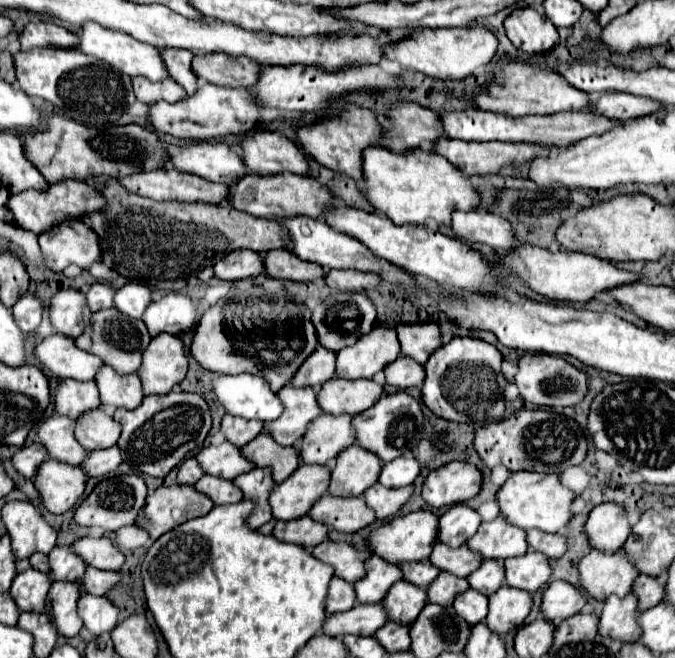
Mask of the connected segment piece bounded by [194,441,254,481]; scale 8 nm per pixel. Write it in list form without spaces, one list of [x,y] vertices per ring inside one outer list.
[[[228,441],[220,445],[208,445],[200,449],[194,457],[206,475],[216,475],[228,481],[232,481],[240,473],[250,471],[254,467],[250,461],[242,457],[240,449],[236,449],[234,445],[228,445]]]

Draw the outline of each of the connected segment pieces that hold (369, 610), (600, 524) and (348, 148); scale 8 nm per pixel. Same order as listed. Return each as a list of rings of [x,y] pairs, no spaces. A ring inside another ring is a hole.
[[[380,603],[376,605],[356,605],[350,611],[334,613],[324,619],[322,633],[328,637],[342,635],[374,635],[386,623],[386,615]]]
[[[600,503],[590,511],[584,525],[588,543],[592,549],[602,553],[616,553],[630,535],[630,521],[622,505]]]
[[[348,103],[346,113],[332,119],[322,119],[312,125],[304,125],[298,129],[298,141],[304,147],[304,151],[314,157],[320,165],[334,169],[338,173],[348,175],[354,181],[362,179],[362,151],[366,147],[380,145],[382,141],[382,127],[376,119],[376,115],[370,109],[362,109],[358,105]]]

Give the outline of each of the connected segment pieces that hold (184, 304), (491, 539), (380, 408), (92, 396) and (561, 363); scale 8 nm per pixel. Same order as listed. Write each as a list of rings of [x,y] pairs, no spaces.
[[[168,293],[160,301],[152,301],[144,315],[142,321],[148,327],[148,333],[156,337],[158,333],[170,333],[178,335],[186,327],[190,327],[198,317],[198,307],[194,301],[182,293]]]
[[[504,517],[482,523],[476,535],[466,541],[466,545],[470,551],[476,551],[484,559],[506,559],[514,555],[524,555],[528,551],[526,531],[508,525]]]
[[[406,391],[382,395],[376,405],[352,417],[352,427],[356,431],[356,443],[380,457],[380,461],[392,461],[402,457],[406,451],[416,447],[424,439],[424,415],[420,403]]]
[[[64,379],[56,387],[54,411],[66,417],[80,417],[80,413],[100,407],[100,395],[94,381],[72,381]]]
[[[526,353],[524,357],[520,357],[514,383],[520,391],[520,395],[524,397],[524,401],[530,401],[540,407],[576,405],[584,399],[586,387],[588,387],[588,379],[586,379],[584,371],[566,363],[562,357],[548,355],[548,353]]]

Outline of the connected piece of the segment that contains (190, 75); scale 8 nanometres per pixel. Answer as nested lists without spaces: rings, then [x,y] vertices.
[[[166,49],[162,57],[174,81],[178,81],[188,95],[194,95],[198,89],[198,79],[194,77],[194,71],[192,71],[194,53],[190,53],[188,49]]]

